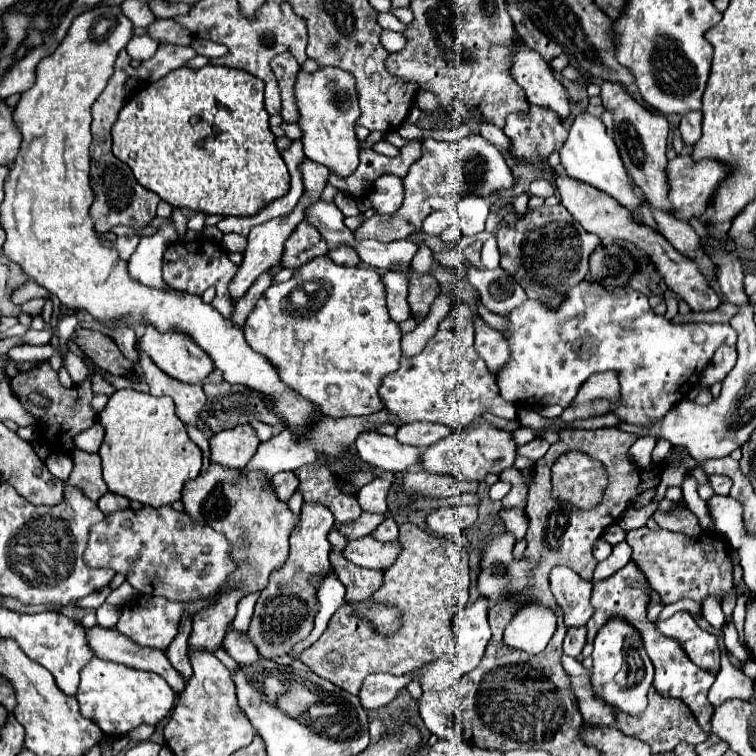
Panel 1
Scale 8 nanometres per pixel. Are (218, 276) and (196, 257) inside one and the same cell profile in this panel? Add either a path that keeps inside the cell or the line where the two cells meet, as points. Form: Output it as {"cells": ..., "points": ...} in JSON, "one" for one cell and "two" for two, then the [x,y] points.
{"cells":"one","points":[[204,271]]}

